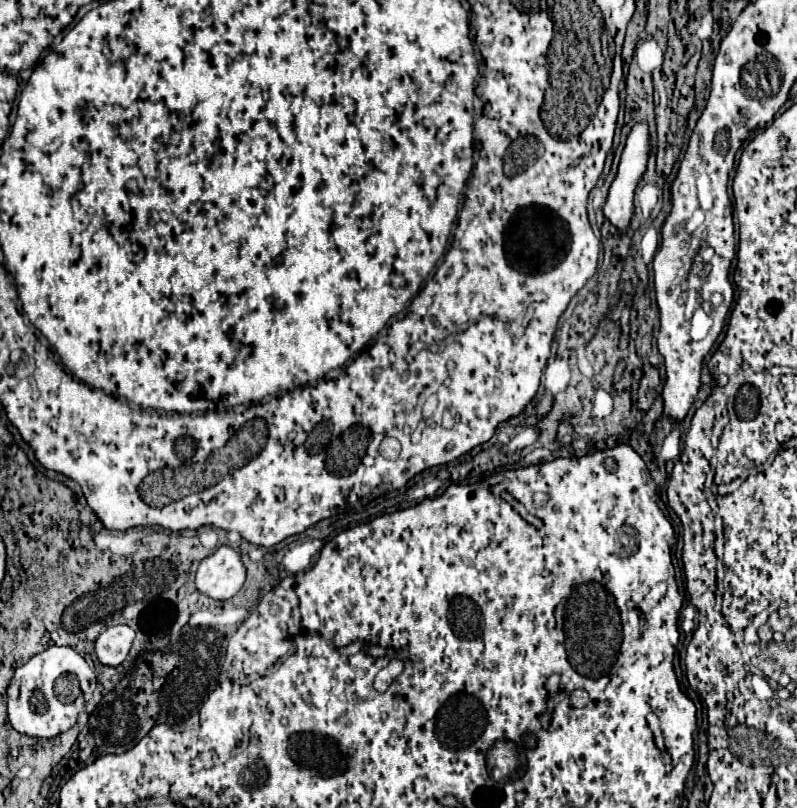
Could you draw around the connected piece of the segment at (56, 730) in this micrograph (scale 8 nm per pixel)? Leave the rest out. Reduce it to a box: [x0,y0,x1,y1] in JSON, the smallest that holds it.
[8,646,96,738]

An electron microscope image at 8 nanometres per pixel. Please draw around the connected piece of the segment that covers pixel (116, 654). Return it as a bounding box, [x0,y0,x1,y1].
[94,624,134,666]

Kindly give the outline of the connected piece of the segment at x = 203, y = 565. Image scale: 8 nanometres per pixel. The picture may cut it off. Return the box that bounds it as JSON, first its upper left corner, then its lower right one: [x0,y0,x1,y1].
[196,546,246,600]

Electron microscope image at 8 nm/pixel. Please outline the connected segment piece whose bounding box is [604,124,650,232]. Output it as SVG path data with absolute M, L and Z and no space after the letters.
M636 124L628 134L618 174L610 186L608 200L604 204L604 216L622 232L628 228L634 214L634 204L632 204L634 188L646 170L648 148L650 148L648 126Z

